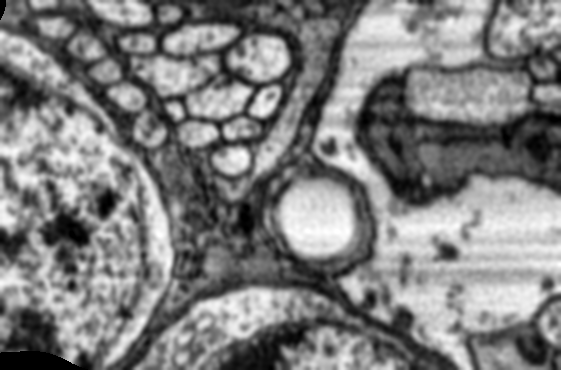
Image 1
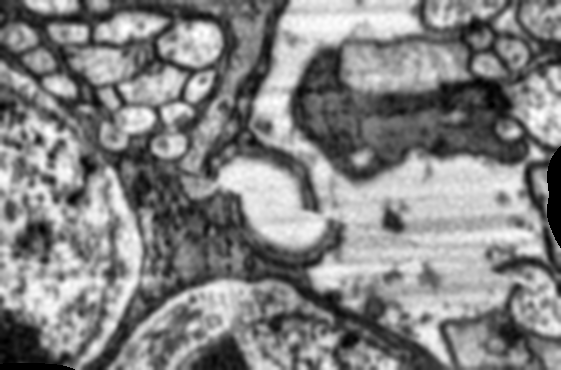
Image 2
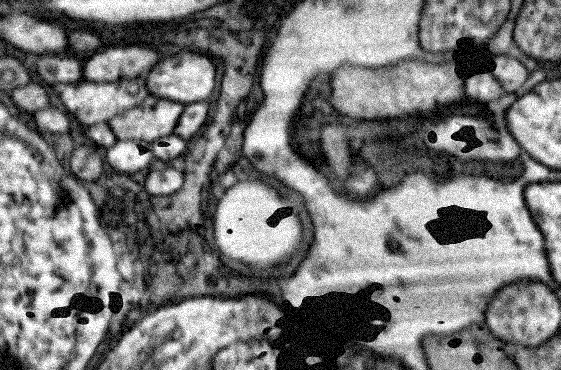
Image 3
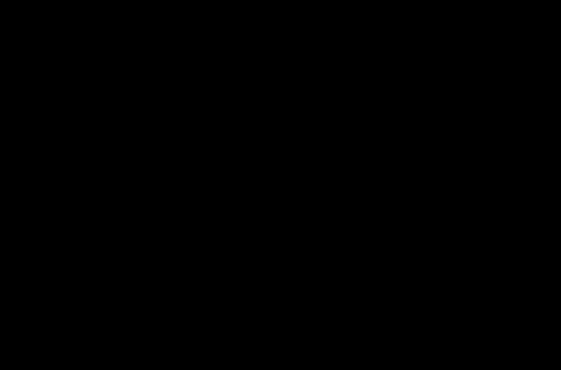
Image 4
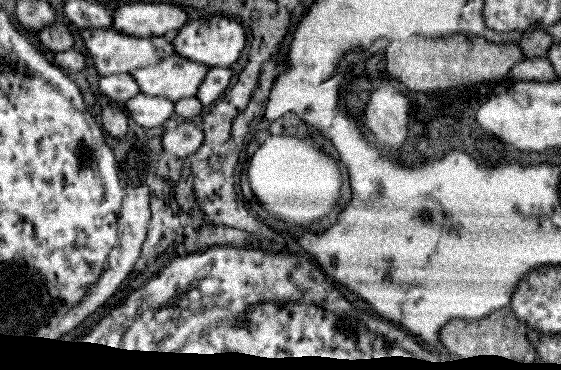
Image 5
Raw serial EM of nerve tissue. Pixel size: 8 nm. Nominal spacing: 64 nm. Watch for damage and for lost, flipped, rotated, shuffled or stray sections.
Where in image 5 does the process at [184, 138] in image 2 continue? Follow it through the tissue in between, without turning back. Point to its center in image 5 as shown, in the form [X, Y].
[181, 142]

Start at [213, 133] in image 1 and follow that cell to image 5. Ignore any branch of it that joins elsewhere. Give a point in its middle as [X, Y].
[148, 112]

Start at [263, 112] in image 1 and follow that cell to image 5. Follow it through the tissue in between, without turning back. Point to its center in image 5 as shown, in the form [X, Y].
[216, 82]

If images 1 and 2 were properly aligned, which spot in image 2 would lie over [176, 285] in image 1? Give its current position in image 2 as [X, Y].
[148, 283]

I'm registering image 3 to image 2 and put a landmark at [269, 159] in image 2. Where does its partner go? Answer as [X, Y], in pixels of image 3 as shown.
[269, 188]

